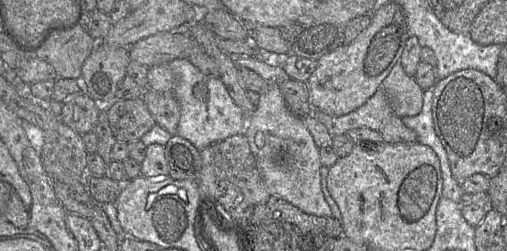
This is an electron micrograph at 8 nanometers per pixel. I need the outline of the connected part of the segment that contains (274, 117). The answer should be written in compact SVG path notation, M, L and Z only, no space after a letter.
M269 84L260 96L253 113L247 116L245 136L270 195L281 197L304 213L332 216L321 189L319 148L303 118L288 109L279 85Z

